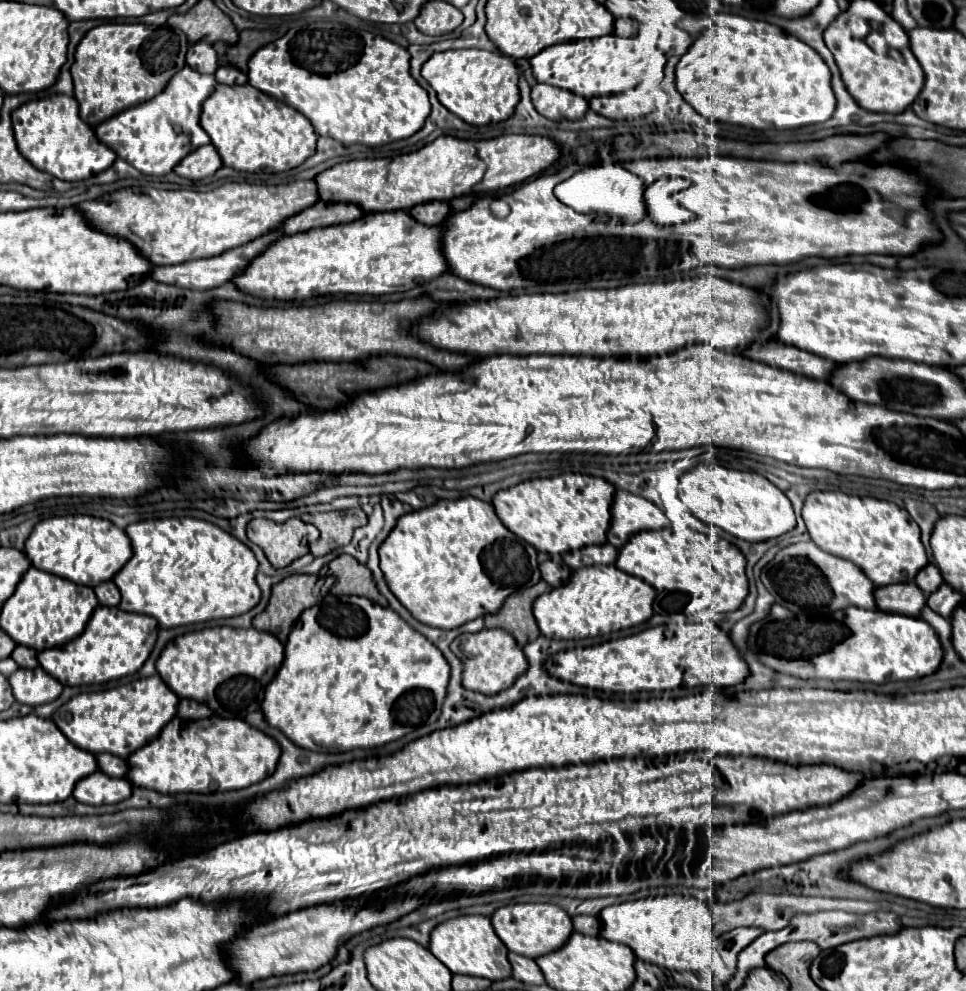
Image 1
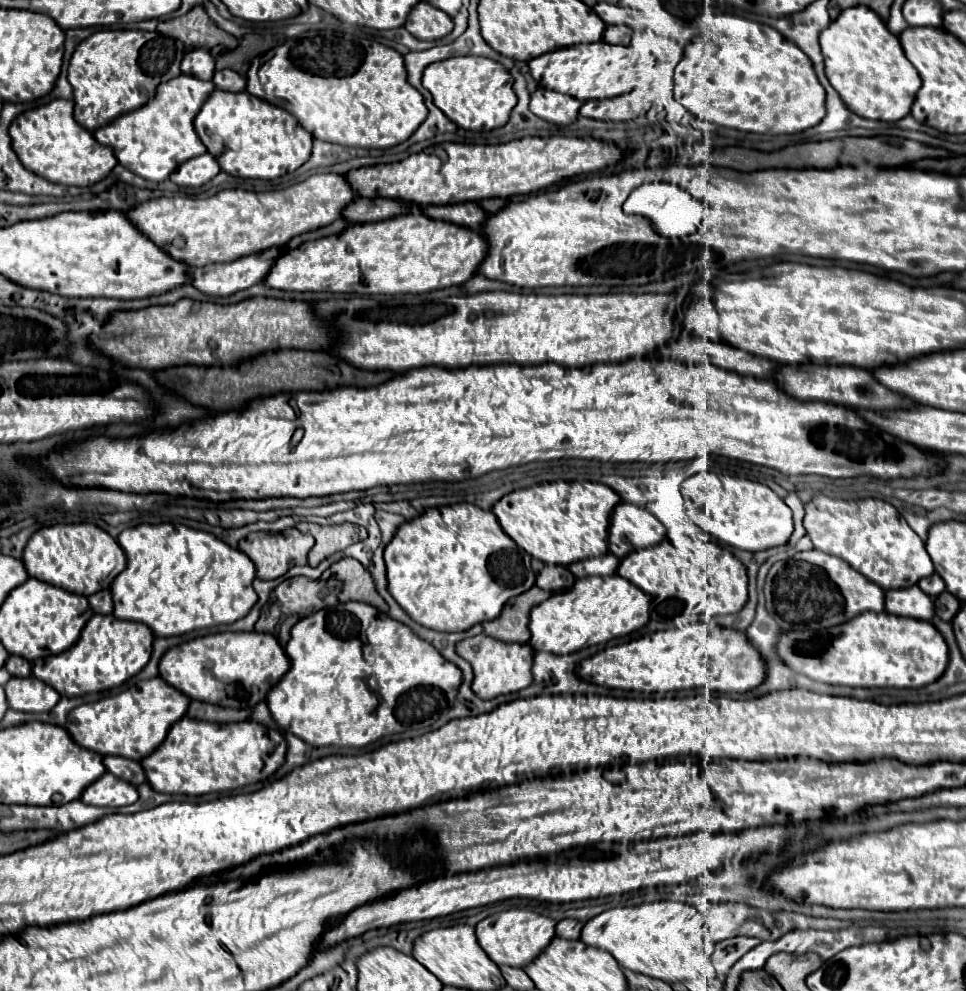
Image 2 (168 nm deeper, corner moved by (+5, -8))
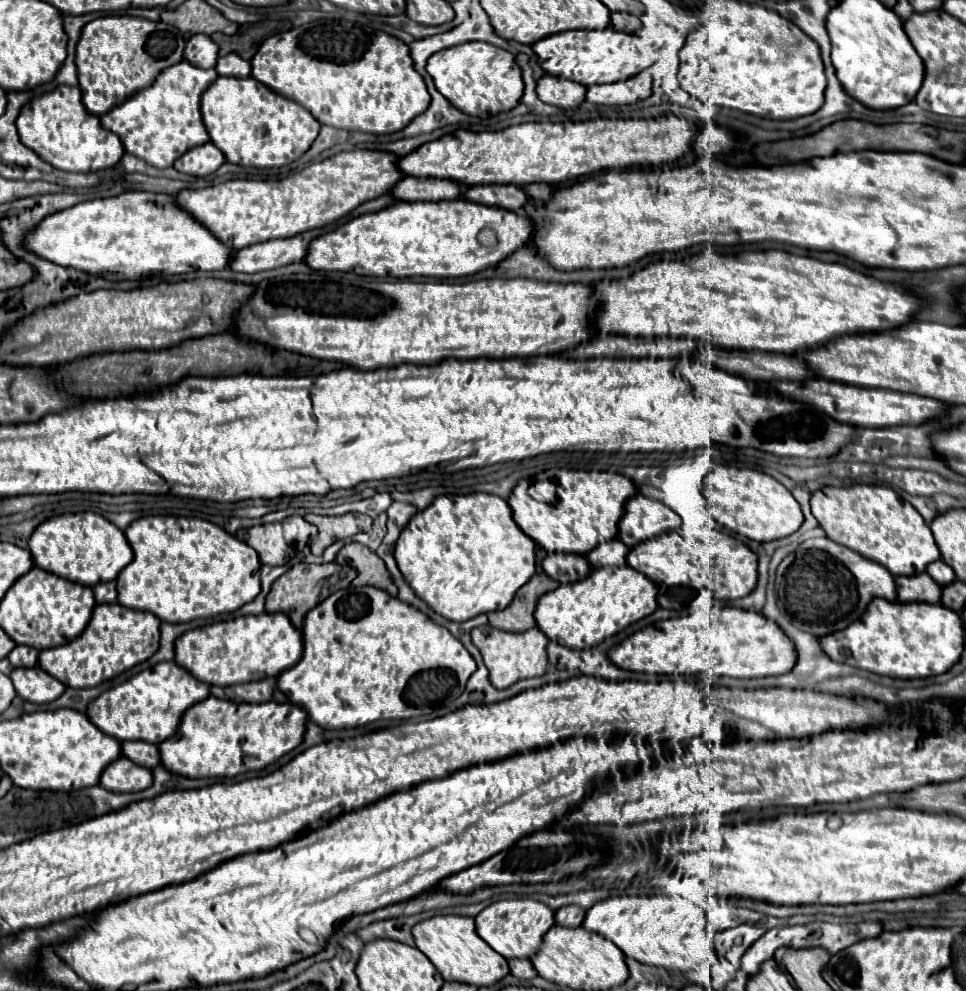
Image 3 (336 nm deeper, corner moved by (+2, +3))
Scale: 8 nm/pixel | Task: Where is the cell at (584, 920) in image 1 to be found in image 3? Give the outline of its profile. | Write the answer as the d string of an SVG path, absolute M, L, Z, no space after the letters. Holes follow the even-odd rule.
M566 905L556 911L556 923L562 927L580 927L584 919L584 909L578 905Z

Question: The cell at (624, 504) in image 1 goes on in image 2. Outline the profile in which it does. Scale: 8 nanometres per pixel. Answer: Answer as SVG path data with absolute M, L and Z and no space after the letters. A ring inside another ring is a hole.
M619 502L613 508L609 526L611 554L623 558L637 548L647 548L649 544L659 544L661 540L665 540L665 528L661 528L661 522L653 520L649 512L625 502Z

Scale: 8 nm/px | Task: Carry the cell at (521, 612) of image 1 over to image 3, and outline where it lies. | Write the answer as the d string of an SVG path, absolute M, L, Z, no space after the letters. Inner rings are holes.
M546 573L534 575L532 581L524 585L520 593L516 593L516 597L512 599L512 605L508 605L504 611L494 611L488 615L490 625L502 631L528 631L536 627L534 609L536 609L538 599L544 593L554 591L558 585L560 583L550 579Z

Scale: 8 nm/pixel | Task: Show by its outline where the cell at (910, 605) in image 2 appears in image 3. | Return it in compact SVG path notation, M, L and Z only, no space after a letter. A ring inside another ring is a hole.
M918 573L910 577L896 577L898 601L924 601L924 603L940 603L942 585L938 585L928 573Z

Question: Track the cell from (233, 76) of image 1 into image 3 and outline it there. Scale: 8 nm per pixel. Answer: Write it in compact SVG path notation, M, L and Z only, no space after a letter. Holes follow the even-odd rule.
M228 53L218 59L216 71L226 77L250 77L250 61L244 61L238 53Z

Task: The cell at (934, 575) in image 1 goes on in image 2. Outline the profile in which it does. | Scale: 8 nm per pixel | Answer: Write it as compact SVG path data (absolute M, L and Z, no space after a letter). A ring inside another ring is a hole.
M931 574L931 576L921 578L917 586L919 586L927 596L931 596L931 598L939 596L939 594L945 590L945 582L943 582L941 576L937 576L937 574Z

